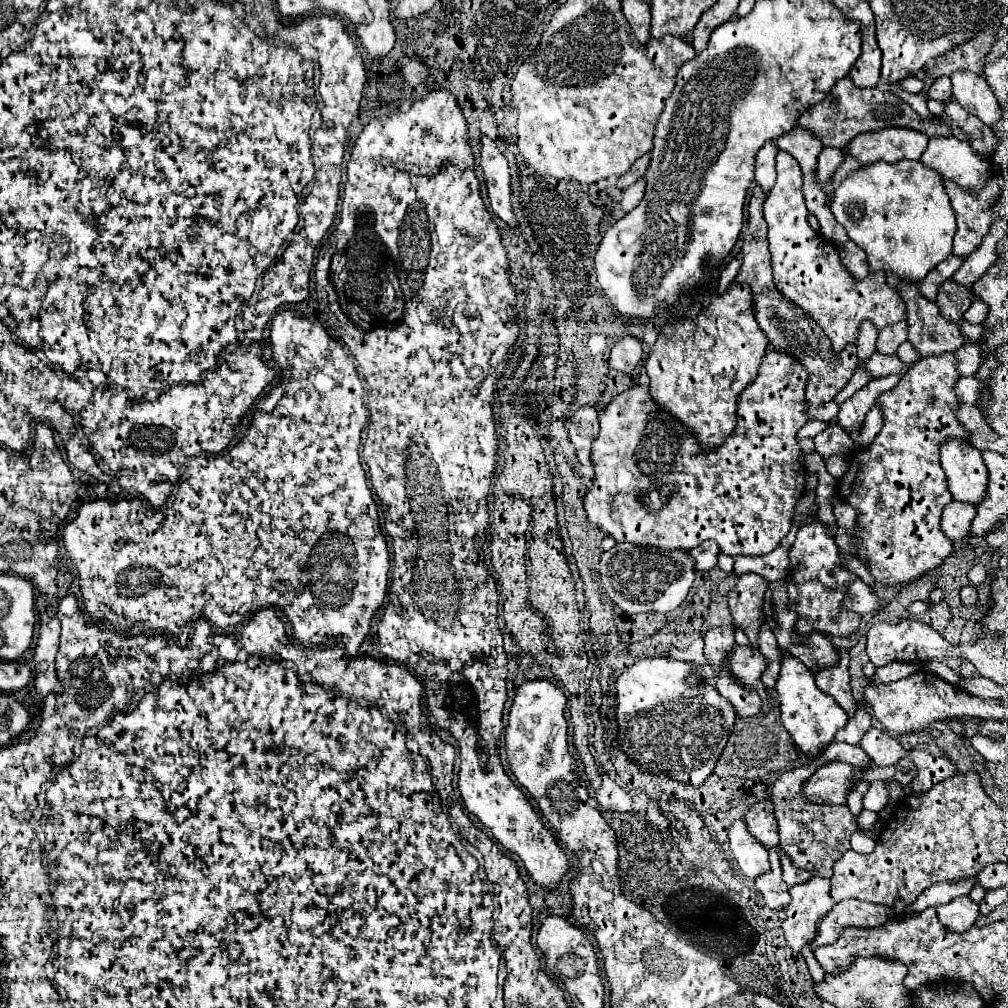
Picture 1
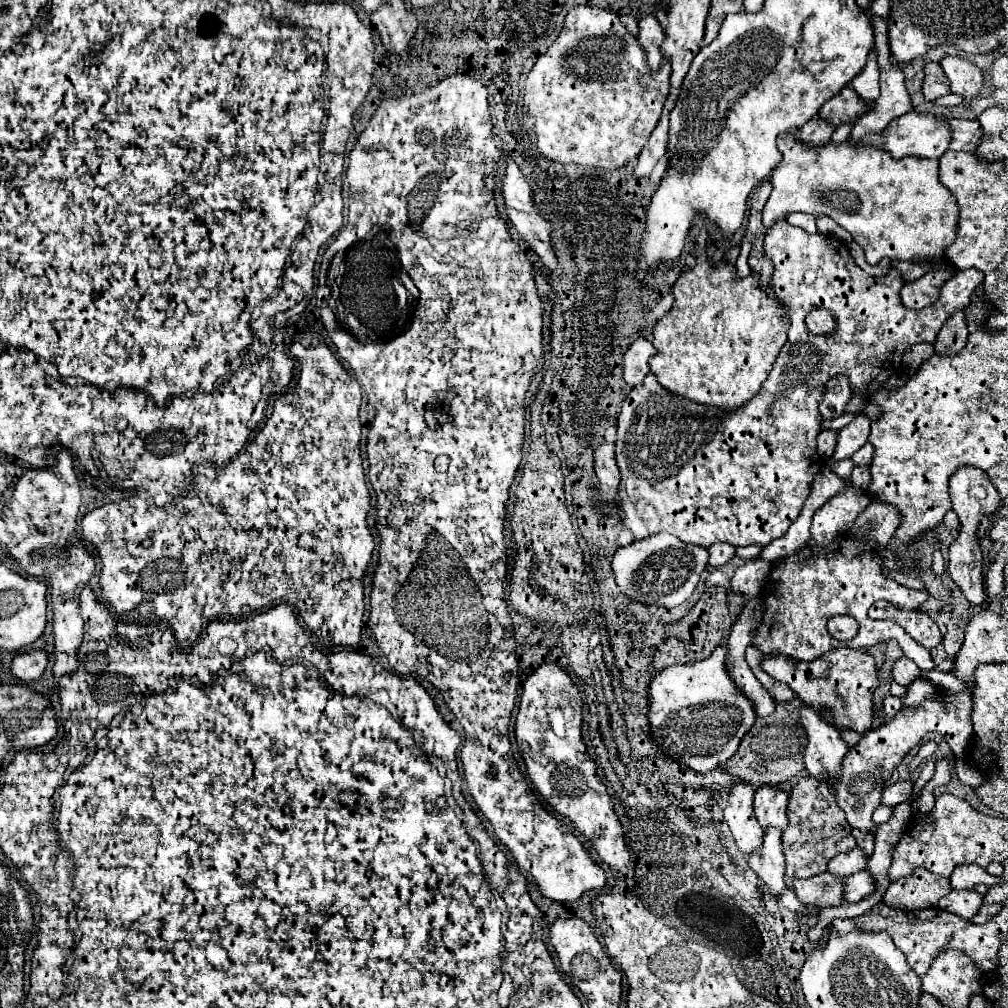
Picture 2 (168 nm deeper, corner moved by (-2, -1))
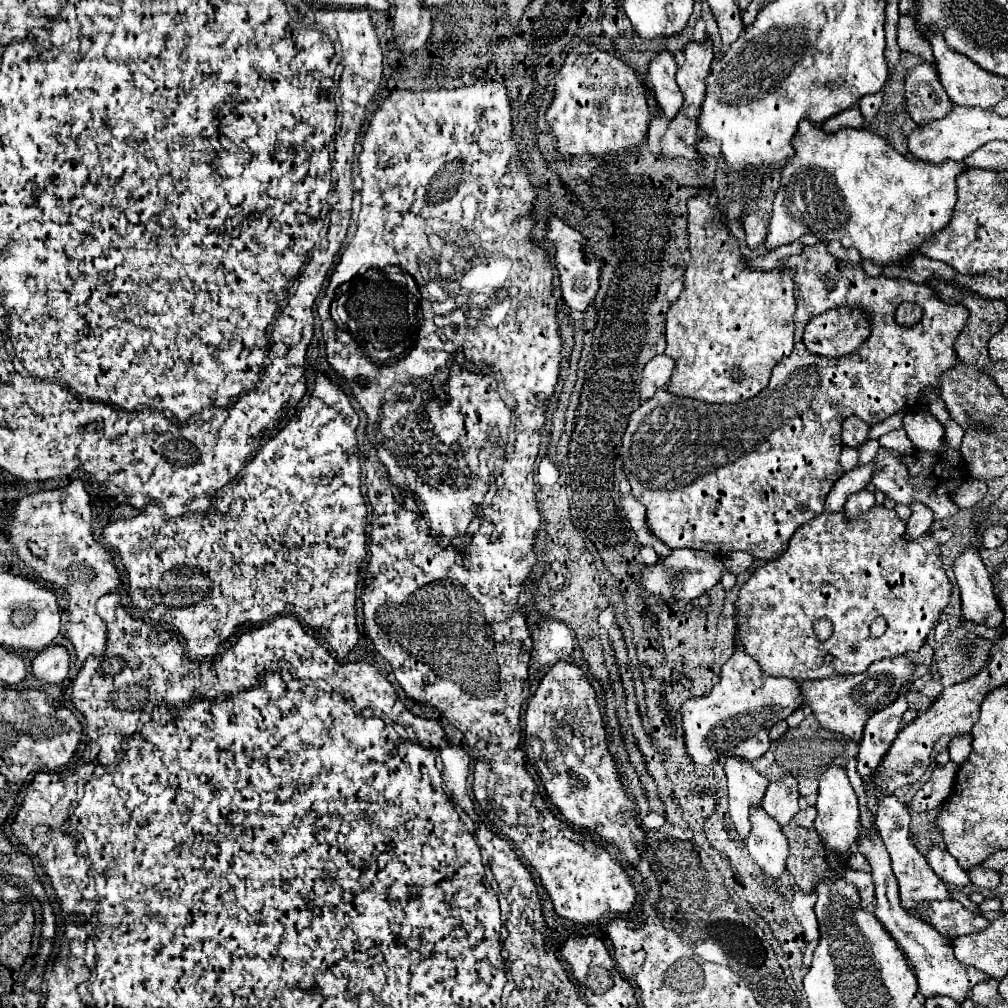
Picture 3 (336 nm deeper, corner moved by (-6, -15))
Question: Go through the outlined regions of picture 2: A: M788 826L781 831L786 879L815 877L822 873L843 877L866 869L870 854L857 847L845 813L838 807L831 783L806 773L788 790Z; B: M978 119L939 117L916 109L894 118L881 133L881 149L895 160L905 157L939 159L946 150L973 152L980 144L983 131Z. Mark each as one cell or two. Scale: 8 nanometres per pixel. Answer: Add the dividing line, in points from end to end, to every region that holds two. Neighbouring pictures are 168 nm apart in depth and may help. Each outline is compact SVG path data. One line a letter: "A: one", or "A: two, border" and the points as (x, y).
A: two, border (856, 847), (836, 853), (827, 862), (825, 872)
B: two, border (946, 118), (945, 120), (950, 132), (949, 148)

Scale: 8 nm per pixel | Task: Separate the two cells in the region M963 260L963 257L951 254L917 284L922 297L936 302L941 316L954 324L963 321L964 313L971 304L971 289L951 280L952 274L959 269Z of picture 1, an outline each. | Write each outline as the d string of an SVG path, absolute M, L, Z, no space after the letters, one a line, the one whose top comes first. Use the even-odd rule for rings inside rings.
M951 254L945 261L938 263L937 267L934 267L917 284L922 297L925 297L927 301L936 302L941 285L945 284L945 281L951 280L952 274L959 269L963 260L963 257L956 257L956 255Z
M945 281L936 298L936 305L944 319L954 324L963 321L964 313L971 304L971 289L957 285L954 281Z

